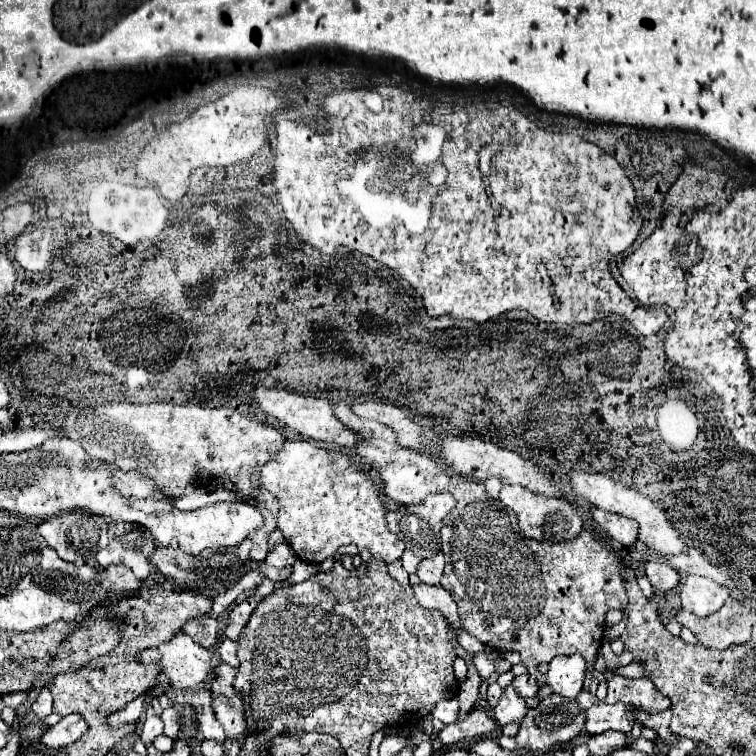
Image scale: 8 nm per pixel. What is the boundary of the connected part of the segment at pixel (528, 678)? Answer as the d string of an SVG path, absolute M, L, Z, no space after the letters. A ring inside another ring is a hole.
M531 674L517 676L517 678L513 680L513 686L519 690L519 694L521 694L523 698L533 698L533 696L539 692L539 684L537 684L535 676L531 676Z

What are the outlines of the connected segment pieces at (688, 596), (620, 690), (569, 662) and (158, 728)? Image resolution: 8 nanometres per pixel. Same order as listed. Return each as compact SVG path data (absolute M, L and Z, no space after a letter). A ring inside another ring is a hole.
M687 576L681 584L681 604L695 616L717 612L729 598L729 588L703 576Z
M609 674L607 684L607 700L605 702L609 704L629 702L649 714L657 714L671 706L669 700L665 696L661 696L655 690L653 682L647 678L631 680L631 678L619 676L619 674Z
M579 654L571 656L557 656L549 662L549 672L547 672L547 684L551 686L553 692L565 698L577 698L577 694L583 688L585 680L585 658Z
M147 708L147 718L143 724L143 732L141 732L141 740L145 744L149 744L153 738L157 738L159 734L163 734L163 720L161 716L155 714L153 708Z

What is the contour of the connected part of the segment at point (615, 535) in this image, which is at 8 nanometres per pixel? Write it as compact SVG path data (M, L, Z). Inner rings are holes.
M595 512L593 514L595 522L605 528L609 538L617 540L623 546L631 546L637 540L637 522L629 520L619 514L609 514L609 512Z

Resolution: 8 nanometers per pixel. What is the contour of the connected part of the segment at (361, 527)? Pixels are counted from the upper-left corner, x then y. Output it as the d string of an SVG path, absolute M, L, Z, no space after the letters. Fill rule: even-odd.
M309 440L285 442L279 454L261 468L261 484L277 498L277 528L303 562L321 564L343 544L367 548L385 564L399 560L405 550L403 540L385 526L387 510L375 482L359 472L325 472L325 462L309 462Z

